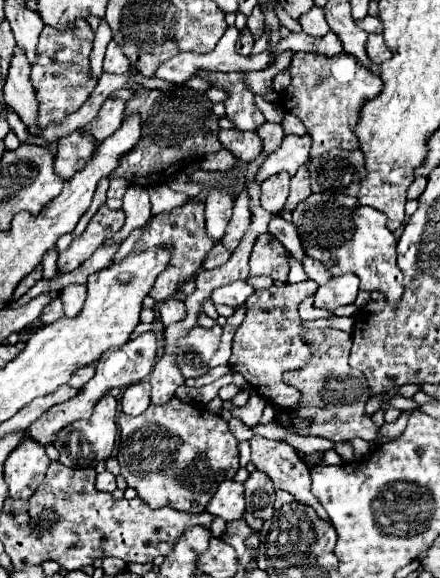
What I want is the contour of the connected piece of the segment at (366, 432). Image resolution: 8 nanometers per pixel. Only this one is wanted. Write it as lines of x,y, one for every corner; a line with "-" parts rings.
313,328
305,330
303,340
313,348
311,362
295,372
285,374
285,382
295,386
303,392
301,408
295,412
289,410
277,410
277,422
285,428
289,428
287,420
291,416
303,416
311,420
311,428
307,428
303,434
307,436
323,436
333,442
347,442
353,438
363,438
369,442
377,440
379,426
371,420
371,416
365,414
365,402
369,398
369,388
363,388
363,374
349,366
349,346
351,346
351,334
335,328

